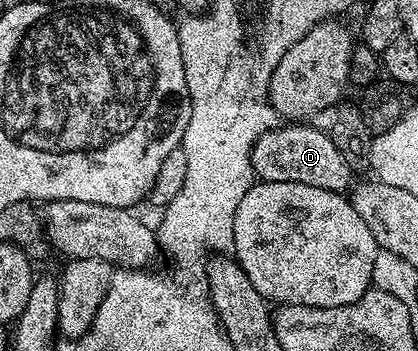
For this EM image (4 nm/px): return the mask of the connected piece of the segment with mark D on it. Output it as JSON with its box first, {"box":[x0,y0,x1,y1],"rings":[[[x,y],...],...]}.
{"box":[252,122,354,193],"rings":[[[284,122],[264,132],[252,147],[252,171],[257,181],[302,182],[322,190],[347,193],[353,187],[354,170],[346,164],[324,128],[311,128],[308,122]]]}

